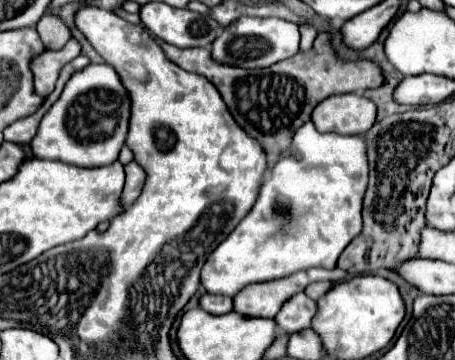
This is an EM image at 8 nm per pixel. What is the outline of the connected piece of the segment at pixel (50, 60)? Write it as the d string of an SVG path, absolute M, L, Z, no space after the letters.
M71 38L61 50L45 50L39 56L31 58L31 72L35 76L35 92L41 98L47 98L55 88L55 80L59 76L61 66L77 58L79 54L81 54L81 44L75 38Z

